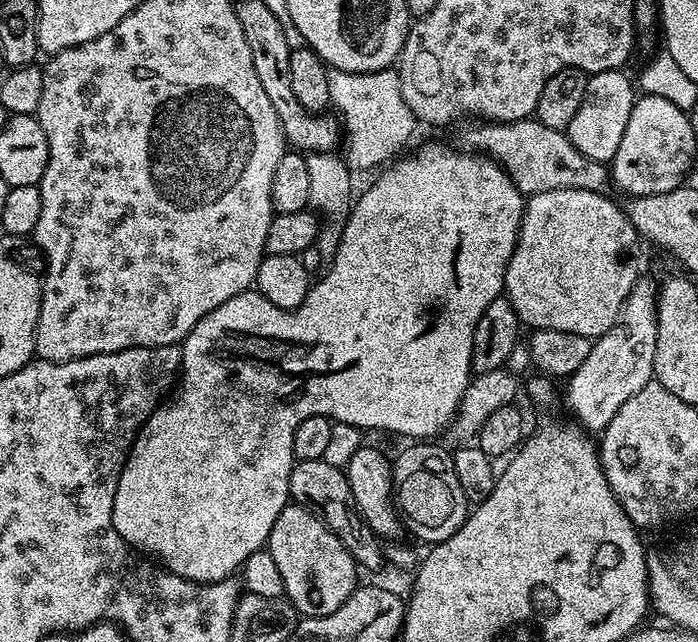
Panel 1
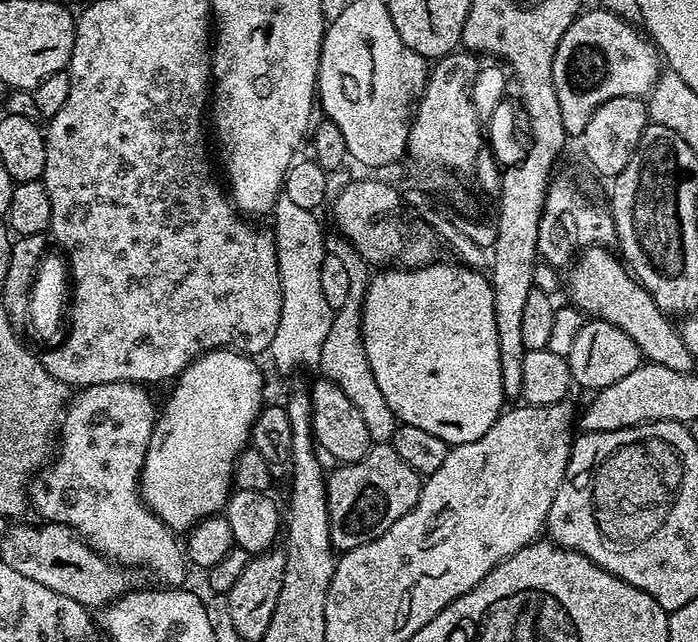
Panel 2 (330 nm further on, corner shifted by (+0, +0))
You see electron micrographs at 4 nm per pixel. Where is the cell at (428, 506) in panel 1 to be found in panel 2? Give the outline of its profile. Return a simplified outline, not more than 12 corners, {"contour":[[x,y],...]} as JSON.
{"contour":[[391,443],[327,477],[332,547],[374,542],[418,502]]}

